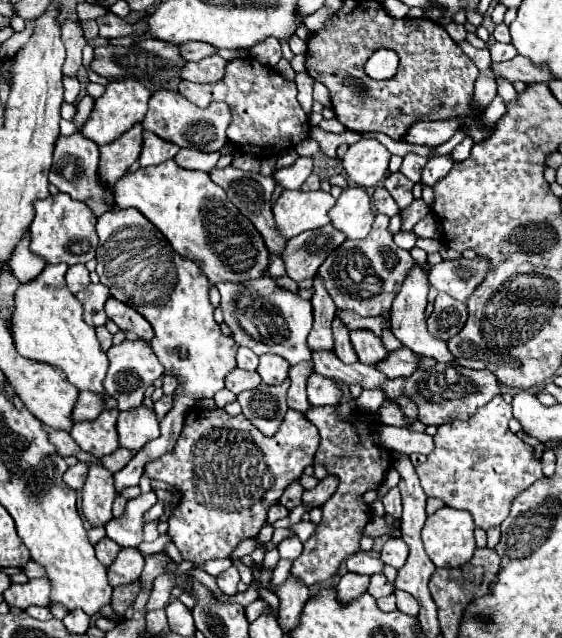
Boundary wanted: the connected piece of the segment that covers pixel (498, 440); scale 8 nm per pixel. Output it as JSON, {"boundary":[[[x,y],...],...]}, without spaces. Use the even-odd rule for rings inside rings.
{"boundary":[[[502,395],[494,397],[468,421],[438,427],[434,435],[436,449],[428,455],[426,463],[416,467],[420,485],[428,497],[440,497],[450,507],[468,511],[480,529],[500,525],[510,513],[514,497],[542,477],[534,449],[508,429],[510,419],[512,405],[508,405]]]}

